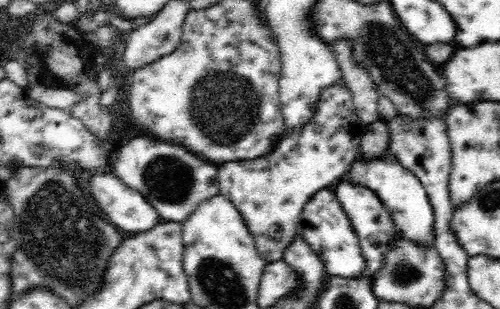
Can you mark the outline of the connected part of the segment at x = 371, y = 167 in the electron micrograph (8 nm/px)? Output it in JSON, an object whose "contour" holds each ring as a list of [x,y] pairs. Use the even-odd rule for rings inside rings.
{"contour":[[[358,150],[352,166],[348,168],[348,178],[352,183],[368,187],[374,191],[384,208],[388,210],[394,224],[403,235],[420,246],[433,246],[434,242],[434,211],[432,210],[428,193],[421,180],[397,161],[394,153],[388,150],[384,156],[367,158]]]}

